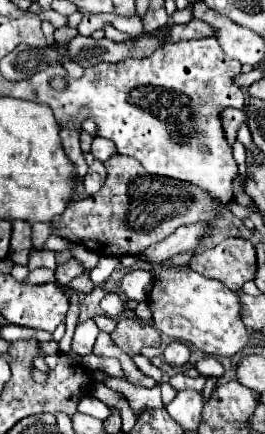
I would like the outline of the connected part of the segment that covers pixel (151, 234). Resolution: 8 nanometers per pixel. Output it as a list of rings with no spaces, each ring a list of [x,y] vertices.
[[[119,153],[105,161],[105,169],[107,181],[101,191],[79,201],[69,201],[65,211],[53,219],[59,237],[83,245],[97,255],[141,255],[149,245],[159,243],[159,239],[165,239],[177,227],[197,221],[213,221],[221,215],[221,207],[231,205],[211,199],[207,191],[191,183],[143,175],[143,165],[137,159]]]

